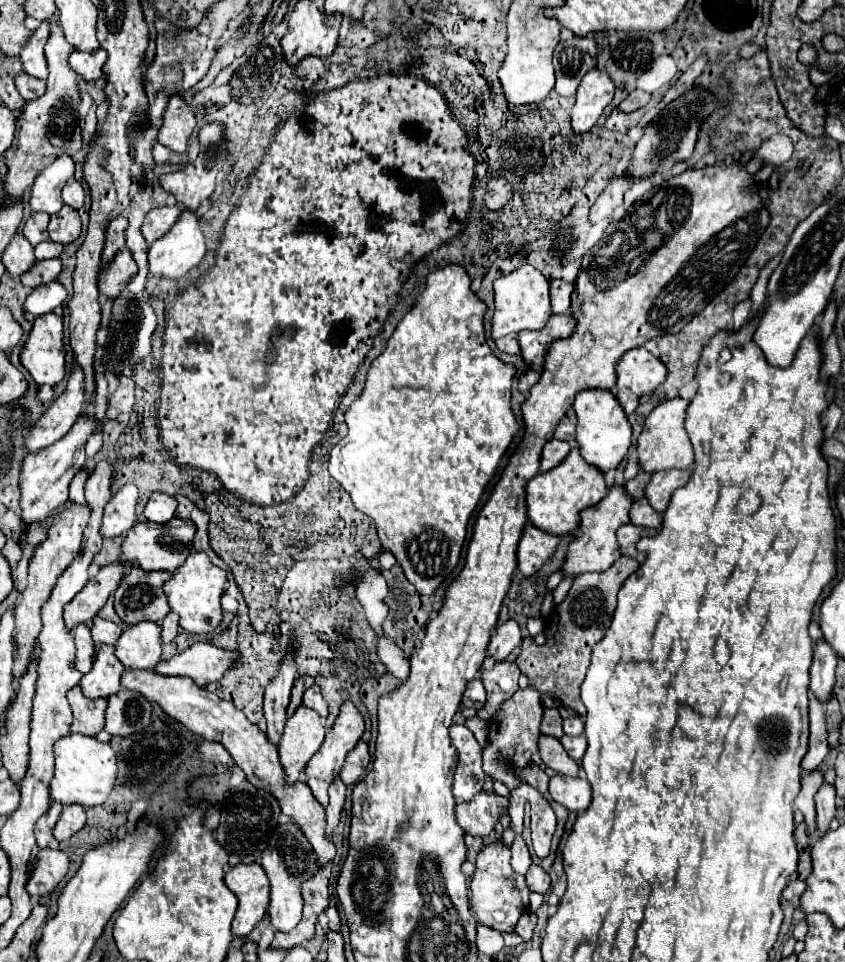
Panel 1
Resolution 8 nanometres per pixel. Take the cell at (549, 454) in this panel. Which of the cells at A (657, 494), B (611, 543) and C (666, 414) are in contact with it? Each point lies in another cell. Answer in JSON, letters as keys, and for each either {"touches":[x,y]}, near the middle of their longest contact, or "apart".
{"A":"apart","B":"apart","C":"apart"}

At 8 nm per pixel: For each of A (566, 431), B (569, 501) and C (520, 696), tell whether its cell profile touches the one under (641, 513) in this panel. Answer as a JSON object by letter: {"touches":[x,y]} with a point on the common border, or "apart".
{"A":"apart","B":"apart","C":"apart"}

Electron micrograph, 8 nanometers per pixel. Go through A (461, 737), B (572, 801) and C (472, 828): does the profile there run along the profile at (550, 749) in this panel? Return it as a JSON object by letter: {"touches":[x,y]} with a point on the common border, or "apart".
{"A":"apart","B":{"touches":[568,775]},"C":"apart"}

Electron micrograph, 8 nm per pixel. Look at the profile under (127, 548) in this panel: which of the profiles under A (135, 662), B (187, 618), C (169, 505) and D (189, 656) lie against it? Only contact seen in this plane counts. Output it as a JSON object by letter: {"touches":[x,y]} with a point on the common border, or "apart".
{"A":"apart","B":{"touches":[181,561]},"C":{"touches":[157,523]},"D":"apart"}

